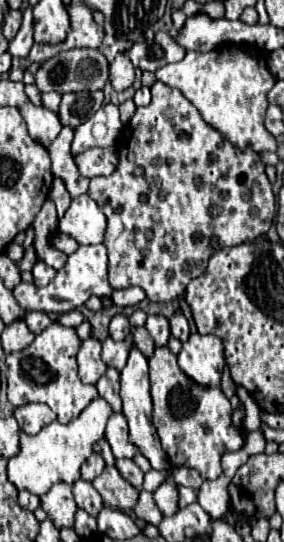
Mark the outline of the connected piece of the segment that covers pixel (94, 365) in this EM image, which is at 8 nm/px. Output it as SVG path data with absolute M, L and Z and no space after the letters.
M88 337L82 341L82 347L78 351L78 371L84 383L94 385L106 371L106 363L100 357L100 345L102 343L96 337Z

